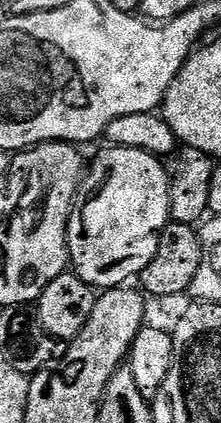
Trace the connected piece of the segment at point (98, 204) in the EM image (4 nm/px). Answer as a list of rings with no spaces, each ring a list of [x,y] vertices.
[[[137,149],[105,150],[82,181],[92,194],[79,202],[68,220],[71,268],[97,291],[124,287],[131,277],[139,278],[158,251],[160,232],[172,221],[172,182],[165,162]]]

